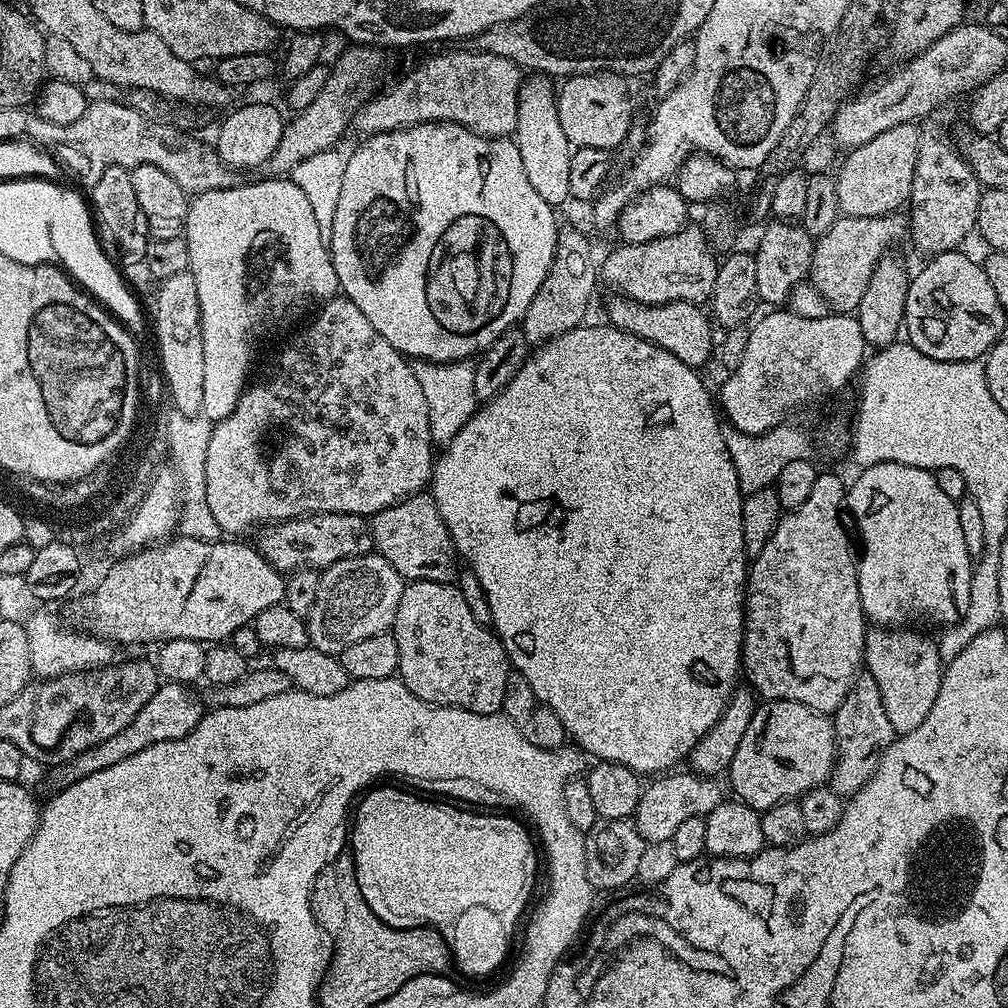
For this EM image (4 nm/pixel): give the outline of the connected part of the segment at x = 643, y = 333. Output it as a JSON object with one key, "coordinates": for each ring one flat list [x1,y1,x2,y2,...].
{"coordinates":[[619,294,611,297,608,304,607,323,620,332,629,332,686,362,686,366,700,370,708,359,713,359,712,342,713,321,701,305,690,302,670,302,669,304,643,304,637,300,628,300]]}

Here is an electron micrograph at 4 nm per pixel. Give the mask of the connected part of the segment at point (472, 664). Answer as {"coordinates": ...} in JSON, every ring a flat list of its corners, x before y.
{"coordinates":[[413,580,405,583,404,593,398,602,396,617,390,635,398,642,399,679,426,704,442,708,461,708,474,714,497,715,504,707,506,682,510,675,508,655,504,643,491,627,479,624,466,606,455,583]]}

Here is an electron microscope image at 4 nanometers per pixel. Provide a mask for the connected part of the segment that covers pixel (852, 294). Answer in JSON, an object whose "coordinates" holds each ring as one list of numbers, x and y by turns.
{"coordinates":[[900,214,874,218,841,215,834,226,830,226,830,230,815,241,810,283,833,313,852,314,859,309,862,294,866,294,866,286,870,282,870,274,874,274,874,266,878,266,880,259,891,249,888,247,903,232,905,235,906,220,902,217]]}

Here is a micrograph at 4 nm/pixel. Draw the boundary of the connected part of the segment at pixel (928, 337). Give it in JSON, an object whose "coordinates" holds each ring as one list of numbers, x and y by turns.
{"coordinates":[[957,250,931,257,908,285,904,311,907,343,935,360,980,360,1006,332,1006,314,990,278,977,261,975,264,962,253]]}

